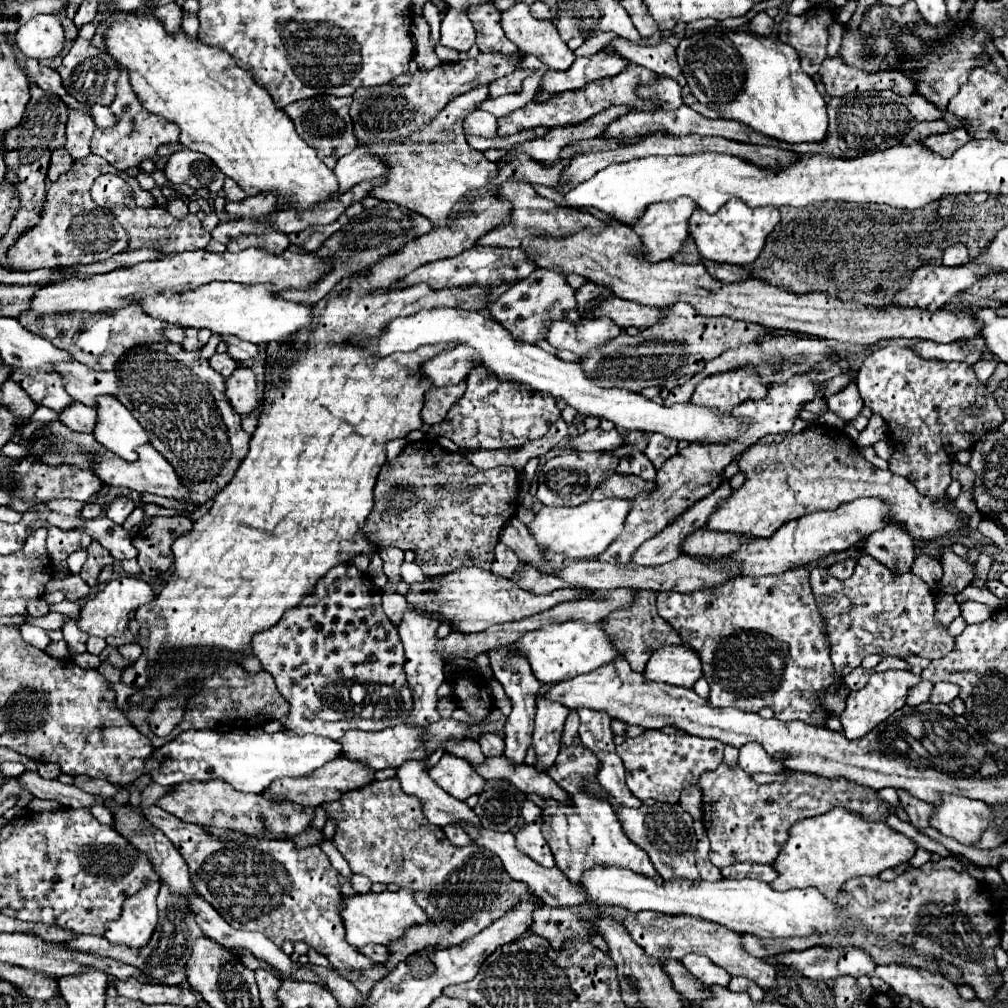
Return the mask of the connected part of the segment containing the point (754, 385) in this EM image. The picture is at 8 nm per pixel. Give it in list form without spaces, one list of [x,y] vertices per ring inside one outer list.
[[[752,366],[744,370],[734,370],[734,372],[724,372],[718,376],[704,378],[694,394],[692,400],[694,404],[700,406],[718,406],[718,410],[730,410],[738,406],[744,400],[758,400],[768,394],[768,388],[762,386],[760,376]]]

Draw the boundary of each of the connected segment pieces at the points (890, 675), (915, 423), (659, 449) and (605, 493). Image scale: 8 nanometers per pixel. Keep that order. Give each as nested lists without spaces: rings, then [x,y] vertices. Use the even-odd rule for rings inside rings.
[[[886,670],[880,674],[872,674],[870,682],[862,690],[850,692],[846,698],[846,708],[840,716],[844,736],[846,738],[862,738],[874,726],[884,722],[890,714],[894,714],[898,708],[902,708],[906,704],[908,690],[918,686],[918,680],[922,680],[922,678],[914,676],[910,670]]]
[[[890,344],[872,352],[864,360],[856,384],[864,404],[884,418],[890,442],[898,448],[890,460],[890,472],[908,478],[926,496],[946,494],[956,452],[970,450],[986,432],[1004,422],[1000,406],[986,392],[986,384],[976,378],[972,366],[922,360],[910,348]]]
[[[652,434],[648,448],[644,451],[656,468],[662,466],[662,462],[672,458],[676,452],[678,452],[678,442],[674,442],[672,438],[666,438],[662,434]]]
[[[614,474],[608,478],[604,484],[600,484],[592,498],[602,500],[602,498],[636,498],[640,492],[654,490],[654,482],[642,480],[638,476],[618,476]]]

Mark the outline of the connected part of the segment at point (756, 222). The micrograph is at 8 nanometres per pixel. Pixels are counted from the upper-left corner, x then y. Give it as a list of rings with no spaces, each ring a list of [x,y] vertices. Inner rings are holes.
[[[734,198],[734,200],[726,202],[716,214],[708,214],[704,210],[694,210],[694,214],[690,216],[690,236],[696,240],[696,246],[702,254],[702,258],[744,266],[758,258],[758,254],[764,248],[766,236],[774,230],[774,226],[778,222],[780,222],[778,208],[774,208],[774,206],[750,208],[742,200]]]

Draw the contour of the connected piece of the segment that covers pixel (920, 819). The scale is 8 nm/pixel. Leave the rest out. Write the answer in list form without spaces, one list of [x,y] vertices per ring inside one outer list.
[[[898,790],[898,796],[900,796],[900,804],[902,808],[906,810],[906,814],[910,816],[910,822],[916,826],[916,828],[928,828],[930,826],[930,810],[934,806],[922,802],[922,800],[916,800],[912,798],[908,792],[904,790]]]

